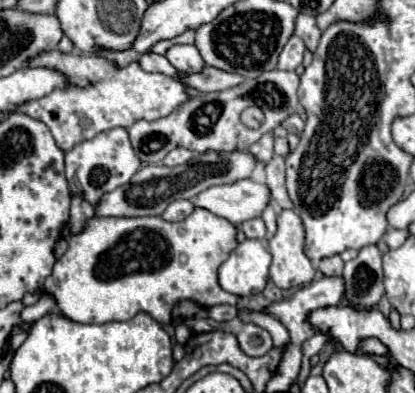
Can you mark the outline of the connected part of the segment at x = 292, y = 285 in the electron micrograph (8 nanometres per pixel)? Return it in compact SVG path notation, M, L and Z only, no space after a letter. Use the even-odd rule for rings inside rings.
M284 209L278 215L278 231L268 243L268 251L272 255L270 265L270 277L280 289L296 289L302 285L308 285L314 279L316 269L312 267L312 261L304 253L304 225L300 217L292 209Z

